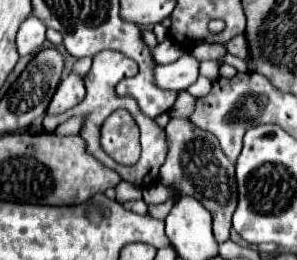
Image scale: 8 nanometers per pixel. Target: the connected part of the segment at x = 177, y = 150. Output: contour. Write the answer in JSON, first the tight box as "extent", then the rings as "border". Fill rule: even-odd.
{"extent":[159,118,237,242],"border":[[[171,118],[165,126],[167,134],[167,158],[163,162],[163,168],[159,170],[159,182],[165,186],[175,188],[173,198],[167,202],[175,202],[179,196],[197,196],[201,204],[211,212],[213,216],[213,234],[217,242],[225,242],[229,238],[231,230],[231,216],[237,204],[237,192],[235,192],[235,166],[223,156],[219,142],[209,132],[203,132],[195,128],[189,120],[183,118]]]}

